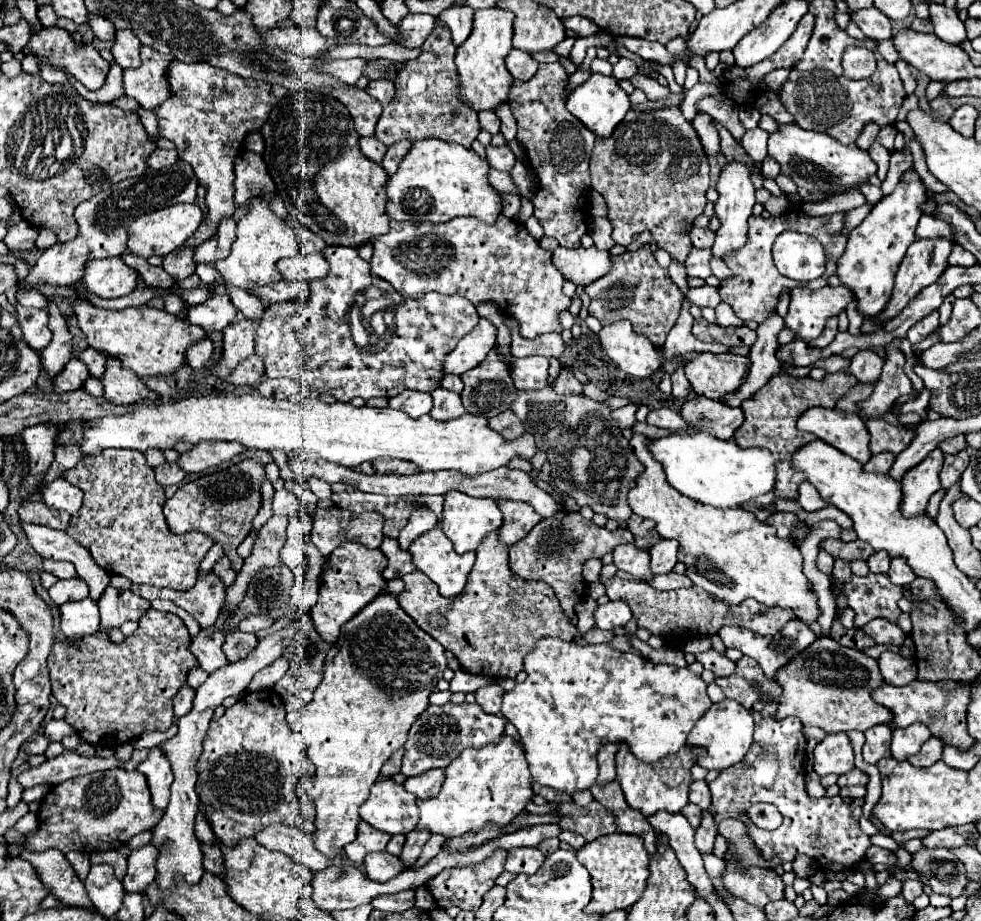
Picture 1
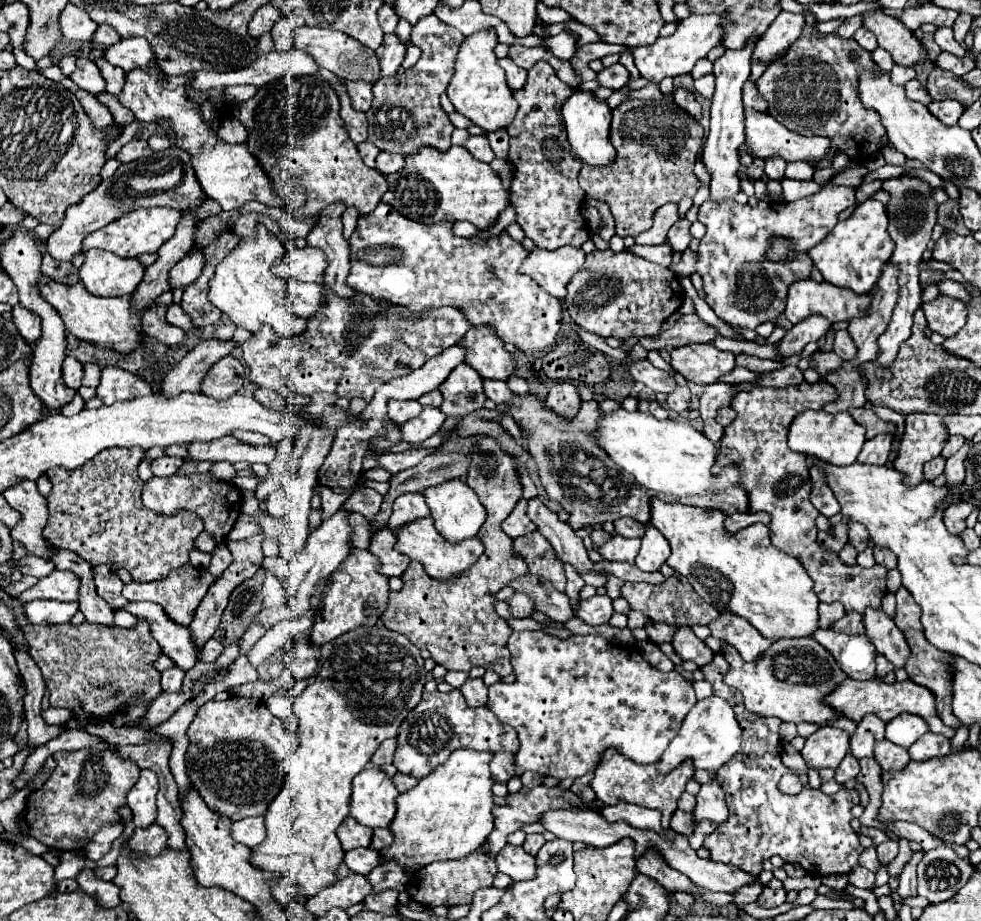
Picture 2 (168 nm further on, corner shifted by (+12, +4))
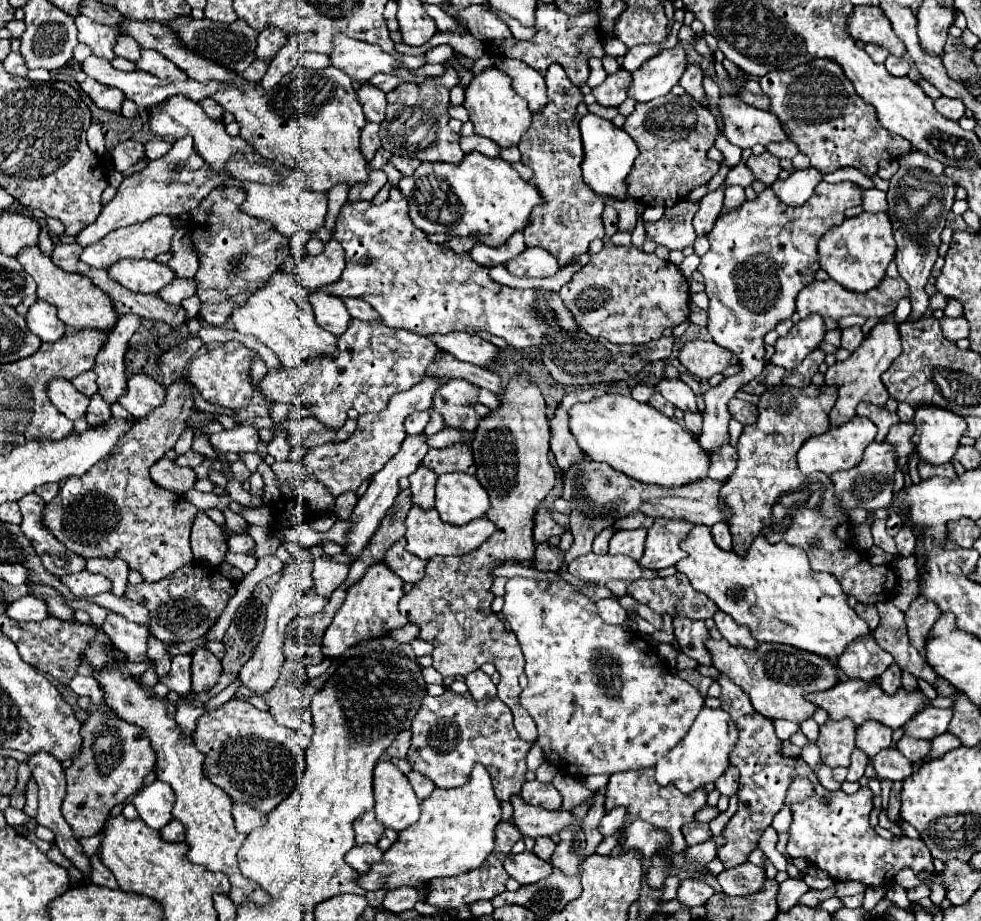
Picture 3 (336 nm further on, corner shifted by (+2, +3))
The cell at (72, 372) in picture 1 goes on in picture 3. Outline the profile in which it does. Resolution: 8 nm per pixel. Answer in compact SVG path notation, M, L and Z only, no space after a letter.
M86 371L84 375L78 375L74 381L72 381L72 385L80 391L80 393L84 393L86 397L92 397L94 393L96 393L96 375L92 373L92 371Z

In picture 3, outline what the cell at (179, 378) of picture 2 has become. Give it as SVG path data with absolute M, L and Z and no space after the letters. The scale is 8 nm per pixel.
M170 383L166 401L144 419L136 419L134 427L120 437L116 447L96 463L88 475L80 479L60 481L58 495L46 503L42 523L52 535L62 541L76 555L90 557L118 557L138 571L144 581L154 583L172 575L186 563L192 563L190 529L198 507L184 497L158 487L148 469L186 431L190 411L194 407L190 387L184 383Z

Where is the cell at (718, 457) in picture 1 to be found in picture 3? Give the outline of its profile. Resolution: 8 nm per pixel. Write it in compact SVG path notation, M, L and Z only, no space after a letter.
M602 395L586 403L574 403L568 411L568 427L574 435L578 447L582 453L586 453L592 461L604 461L610 467L616 467L616 471L650 485L662 485L662 487L680 487L684 483L700 481L706 477L706 471L710 467L708 455L700 449L698 439L690 435L676 419L668 419L648 403L640 403L632 397L624 395Z

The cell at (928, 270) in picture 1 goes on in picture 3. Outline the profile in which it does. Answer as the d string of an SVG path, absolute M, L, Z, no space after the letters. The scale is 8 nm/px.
M888 315L884 323L878 323L870 331L870 337L866 337L862 341L860 349L856 349L846 361L840 361L840 363L828 367L828 371L824 373L824 383L838 387L838 401L836 401L834 409L830 411L830 425L832 427L848 423L856 415L856 405L862 403L862 401L874 403L874 405L884 405L888 401L890 395L888 395L884 383L882 383L880 375L892 365L892 361L902 351L896 327L898 325L892 321L892 315Z

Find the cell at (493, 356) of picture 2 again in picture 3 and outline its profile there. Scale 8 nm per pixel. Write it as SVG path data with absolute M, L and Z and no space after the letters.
M456 331L456 333L446 333L446 335L434 333L428 337L442 351L448 351L456 359L472 363L472 365L480 365L480 367L494 365L494 357L498 353L498 347L494 347L492 343L484 341L482 337L466 333L466 331Z

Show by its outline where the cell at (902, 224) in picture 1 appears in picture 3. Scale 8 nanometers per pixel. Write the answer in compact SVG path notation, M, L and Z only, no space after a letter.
M860 213L858 217L844 219L840 225L828 229L820 243L818 243L818 259L820 267L842 287L864 293L876 283L886 273L888 263L894 259L896 251L896 241L892 237L892 225L886 213Z

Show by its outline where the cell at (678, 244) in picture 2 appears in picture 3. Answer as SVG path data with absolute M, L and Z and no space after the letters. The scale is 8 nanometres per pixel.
M682 199L676 207L670 207L664 217L656 223L644 223L646 239L656 245L664 245L666 249L686 249L694 245L696 233L692 227L692 219L698 211L698 201Z

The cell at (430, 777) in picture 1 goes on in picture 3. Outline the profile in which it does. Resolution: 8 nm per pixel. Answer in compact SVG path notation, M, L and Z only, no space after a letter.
M410 771L408 779L410 779L410 783L412 783L412 787L414 787L414 791L416 791L416 795L420 799L426 799L434 791L434 787L436 787L428 777L424 777L422 773L416 773L416 771Z

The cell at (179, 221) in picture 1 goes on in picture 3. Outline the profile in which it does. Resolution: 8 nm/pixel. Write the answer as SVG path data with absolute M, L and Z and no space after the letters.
M156 215L156 217L146 219L144 223L136 223L132 227L120 227L120 231L112 231L104 239L100 239L98 243L94 243L90 247L84 247L84 251L80 255L80 261L84 261L90 267L96 267L96 269L110 269L116 261L126 259L126 257L154 259L156 255L170 251L174 231L176 231L176 227L174 227L174 223L168 215Z

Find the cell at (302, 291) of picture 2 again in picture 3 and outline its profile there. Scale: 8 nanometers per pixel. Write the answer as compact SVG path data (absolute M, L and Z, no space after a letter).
M310 291L310 299L316 313L316 323L320 327L334 333L336 337L348 329L352 317L344 303L340 303L338 299L332 299L330 295L324 295L322 291Z

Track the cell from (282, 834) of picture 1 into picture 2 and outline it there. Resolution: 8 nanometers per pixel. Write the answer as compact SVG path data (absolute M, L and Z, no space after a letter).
M242 818L232 824L232 838L248 848L256 848L264 840L264 818Z

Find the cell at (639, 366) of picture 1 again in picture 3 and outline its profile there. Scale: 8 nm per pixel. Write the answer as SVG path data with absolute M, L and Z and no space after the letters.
M664 379L664 381L660 381L658 389L660 389L660 393L662 393L674 407L678 407L678 409L682 409L682 411L694 411L694 413L698 411L698 407L696 407L696 397L694 397L692 389L690 389L684 381Z

